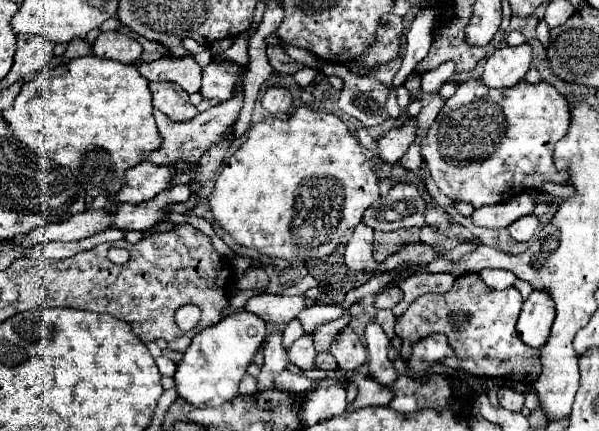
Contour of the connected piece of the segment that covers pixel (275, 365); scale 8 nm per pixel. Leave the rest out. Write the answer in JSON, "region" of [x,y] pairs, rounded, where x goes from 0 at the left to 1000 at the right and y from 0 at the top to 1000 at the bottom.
{"region":[[[459,768],[456,777],[446,782],[446,796],[439,800],[439,824],[442,824],[442,842],[436,852],[436,865],[429,875],[429,907],[446,907],[456,903],[456,884],[459,875],[479,852],[482,828],[479,814],[469,800],[469,773]]]}

